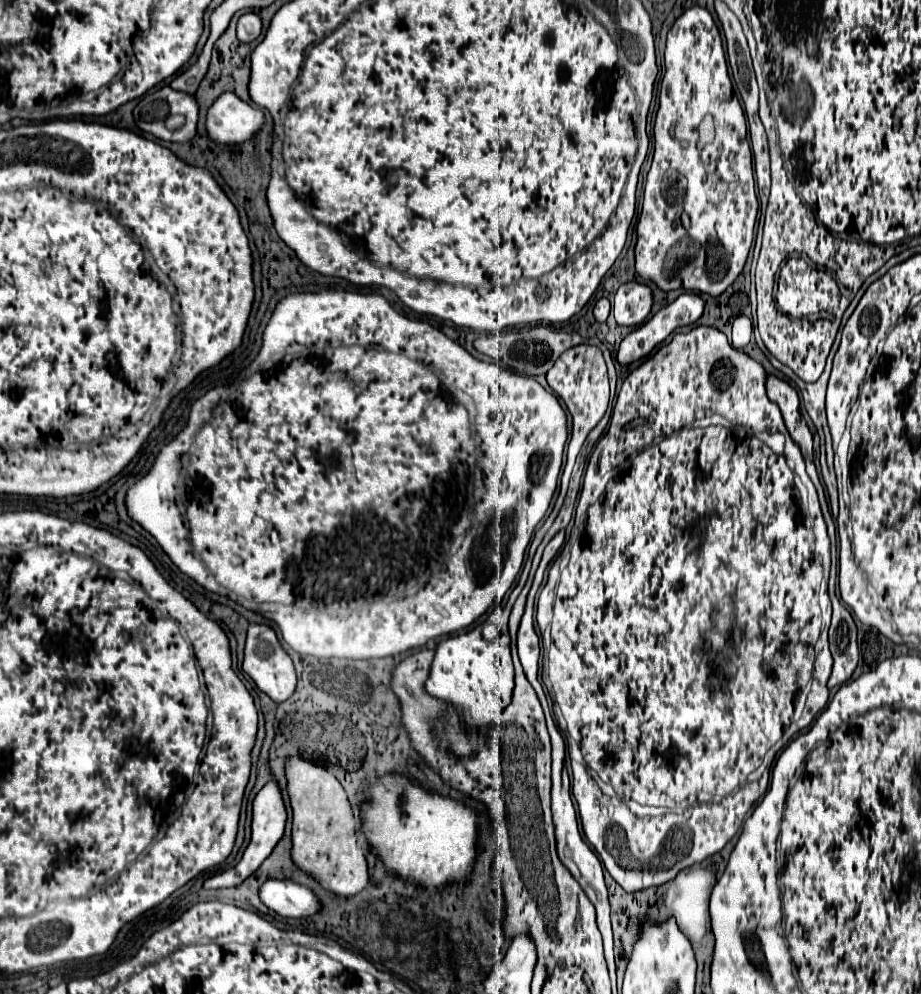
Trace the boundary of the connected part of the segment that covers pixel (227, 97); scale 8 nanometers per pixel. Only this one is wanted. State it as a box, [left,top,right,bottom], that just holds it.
[206,93,264,145]

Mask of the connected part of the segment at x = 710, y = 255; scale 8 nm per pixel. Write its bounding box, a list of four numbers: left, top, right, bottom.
[636,7,758,297]

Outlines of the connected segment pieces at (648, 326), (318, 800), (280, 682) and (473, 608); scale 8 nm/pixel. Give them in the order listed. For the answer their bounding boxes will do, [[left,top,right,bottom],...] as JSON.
[[616,293,704,365],[286,757,370,897],[242,625,296,703],[126,291,568,661]]

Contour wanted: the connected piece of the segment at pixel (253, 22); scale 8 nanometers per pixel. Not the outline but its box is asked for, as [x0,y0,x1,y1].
[238,13,262,43]

